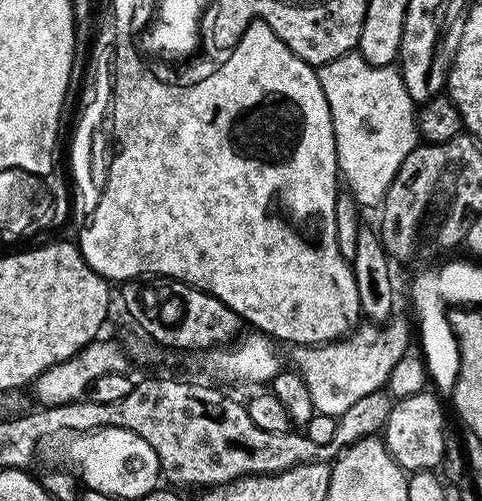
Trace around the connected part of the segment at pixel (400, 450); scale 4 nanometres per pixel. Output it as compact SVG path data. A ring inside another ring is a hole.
M422 393L394 402L391 417L383 428L385 448L406 473L433 471L442 466L445 457L445 415L441 412L442 400L436 394Z

